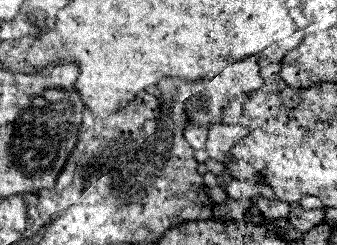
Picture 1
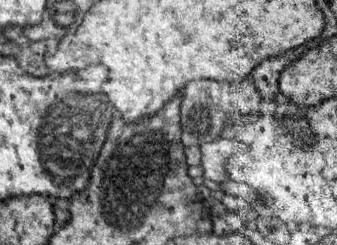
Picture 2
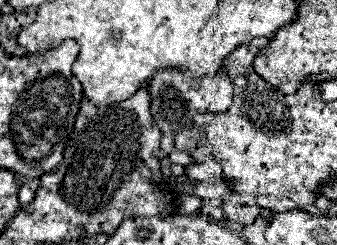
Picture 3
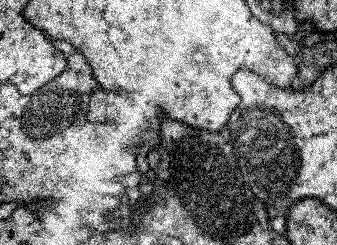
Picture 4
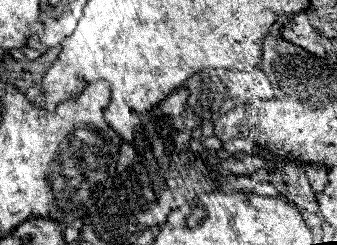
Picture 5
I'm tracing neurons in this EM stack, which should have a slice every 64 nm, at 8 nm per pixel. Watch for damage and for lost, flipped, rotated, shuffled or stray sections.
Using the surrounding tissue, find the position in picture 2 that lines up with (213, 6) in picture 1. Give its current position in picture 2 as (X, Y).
(239, 2)

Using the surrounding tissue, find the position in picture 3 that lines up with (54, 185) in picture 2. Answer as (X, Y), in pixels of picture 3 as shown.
(22, 155)

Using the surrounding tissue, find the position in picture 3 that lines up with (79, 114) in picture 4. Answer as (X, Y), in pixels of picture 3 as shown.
(237, 111)

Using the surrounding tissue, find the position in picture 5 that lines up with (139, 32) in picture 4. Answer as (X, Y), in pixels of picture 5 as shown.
(205, 14)

